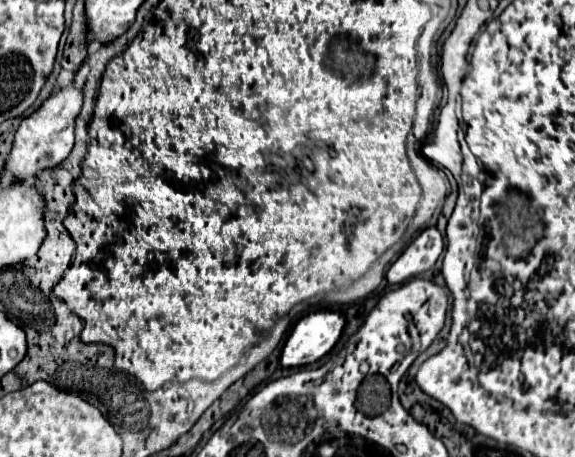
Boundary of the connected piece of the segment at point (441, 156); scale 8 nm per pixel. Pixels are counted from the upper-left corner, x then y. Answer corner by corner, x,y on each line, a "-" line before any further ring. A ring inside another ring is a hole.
458,119
444,121
440,123
434,131
434,139
424,147
424,155
452,171
454,179
460,181
462,173
462,153
460,153
460,143
458,143

